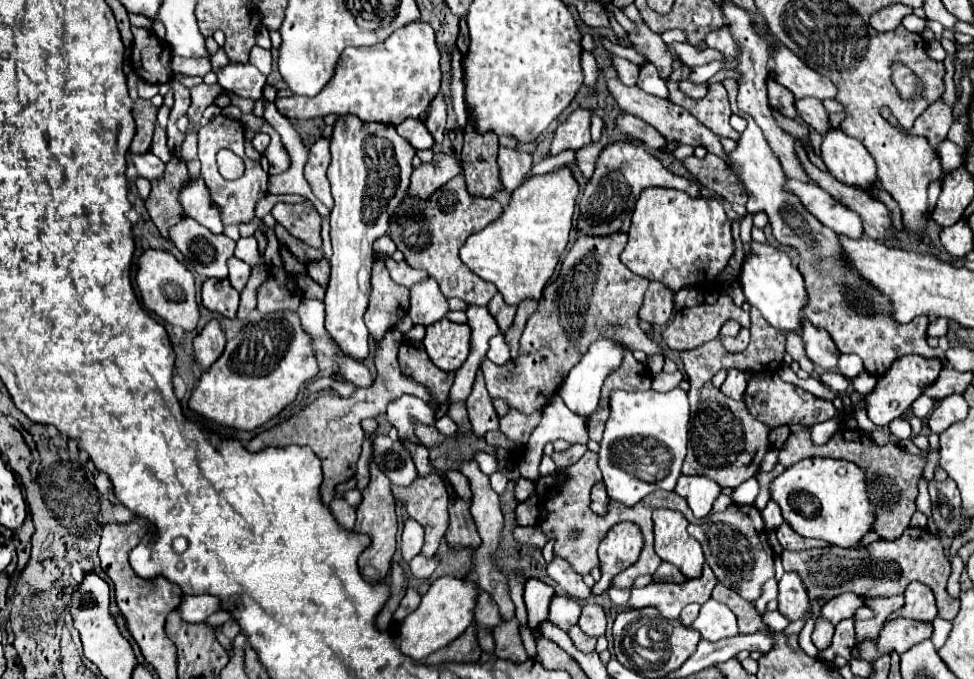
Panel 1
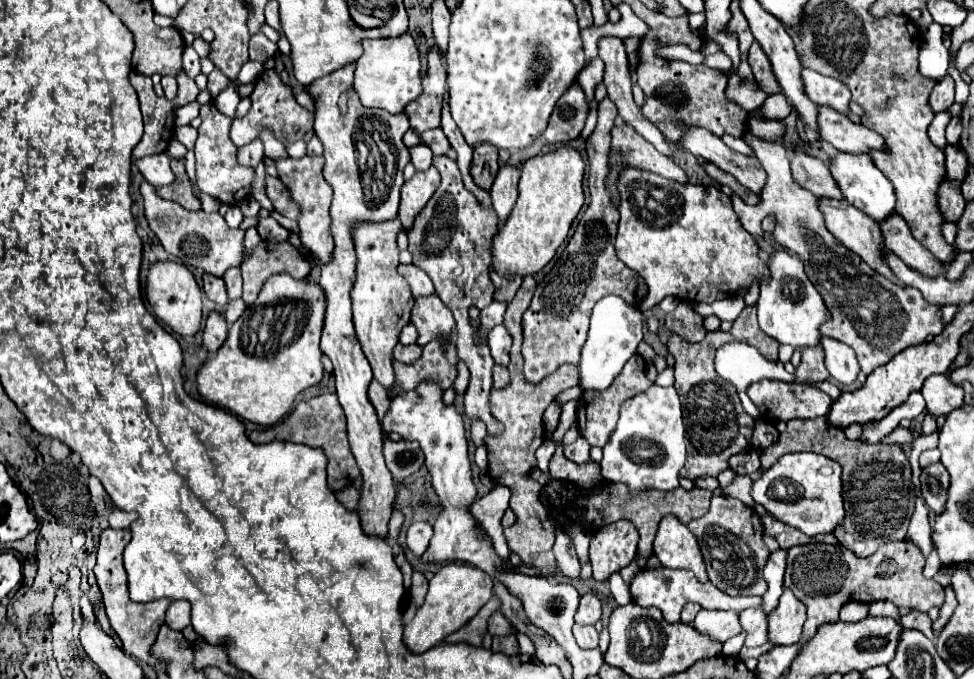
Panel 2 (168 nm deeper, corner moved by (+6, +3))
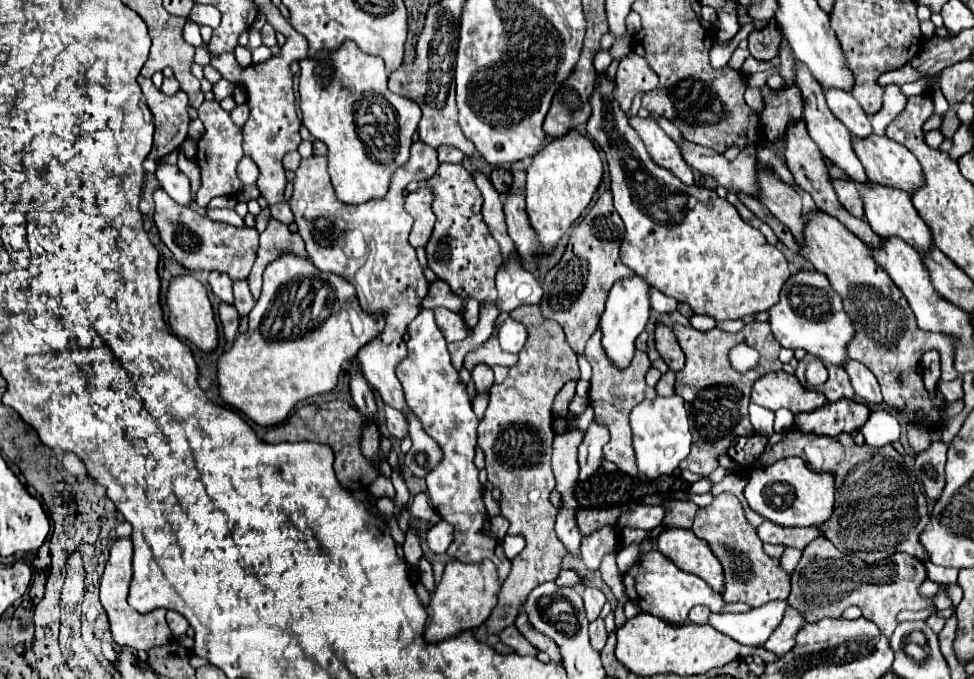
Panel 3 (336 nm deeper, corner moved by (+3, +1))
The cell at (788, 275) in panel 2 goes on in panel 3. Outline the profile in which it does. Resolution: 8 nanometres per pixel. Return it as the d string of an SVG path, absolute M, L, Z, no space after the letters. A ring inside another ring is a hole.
M799 270L789 276L781 288L781 300L769 310L769 324L773 336L783 348L803 348L823 362L839 366L843 366L843 358L847 358L845 346L851 334L855 334L851 320L841 306L841 298L835 294L835 290L831 290L827 278L817 270Z

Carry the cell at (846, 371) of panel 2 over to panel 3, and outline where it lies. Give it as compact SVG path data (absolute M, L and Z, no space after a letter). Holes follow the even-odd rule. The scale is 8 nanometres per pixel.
M847 358L843 364L845 372L849 374L851 386L855 390L855 394L867 402L881 402L881 392L879 392L879 384L875 380L875 376L857 360Z

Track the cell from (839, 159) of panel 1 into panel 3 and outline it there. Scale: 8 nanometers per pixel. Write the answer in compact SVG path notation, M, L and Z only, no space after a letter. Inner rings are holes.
M873 182L867 184L859 184L859 196L863 202L863 210L865 210L865 218L869 222L869 226L873 228L875 234L879 234L881 238L889 238L889 236L897 236L903 238L909 246L915 246L917 252L927 252L933 246L933 238L929 228L925 226L925 222L919 218L917 210L911 204L911 196L899 188L891 188L891 186L879 186Z

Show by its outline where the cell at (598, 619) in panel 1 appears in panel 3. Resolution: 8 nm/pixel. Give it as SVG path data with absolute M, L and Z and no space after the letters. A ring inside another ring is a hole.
M585 588L583 600L585 600L585 610L587 610L587 620L593 622L599 616L599 612L601 612L601 608L607 600L605 600L603 592L597 590L597 588Z

